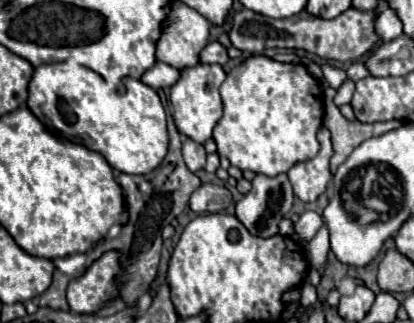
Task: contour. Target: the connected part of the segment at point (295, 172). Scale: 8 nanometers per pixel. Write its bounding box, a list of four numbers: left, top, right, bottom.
[288,126,332,202]

